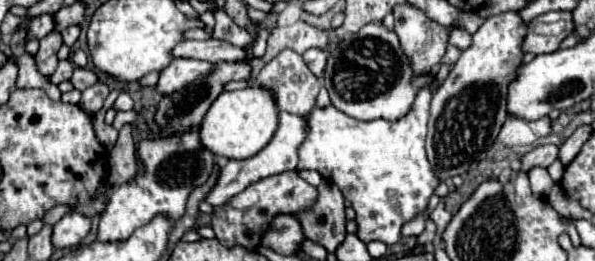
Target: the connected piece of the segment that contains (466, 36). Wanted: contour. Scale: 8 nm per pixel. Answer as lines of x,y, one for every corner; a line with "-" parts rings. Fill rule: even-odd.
456,28
456,30
452,30
452,42
450,44
458,46
460,50
466,50
472,44
472,34
462,30
462,28

